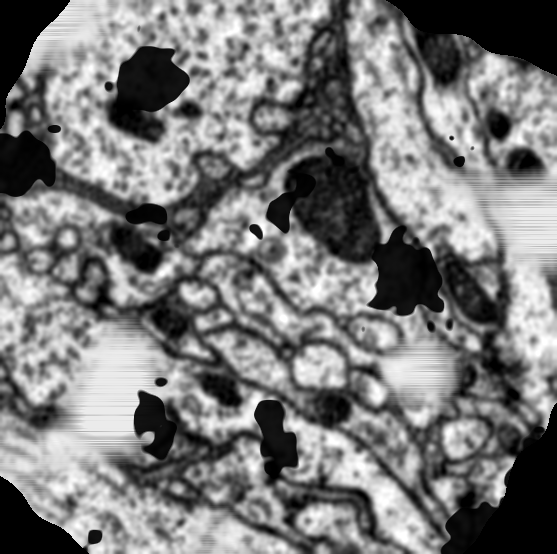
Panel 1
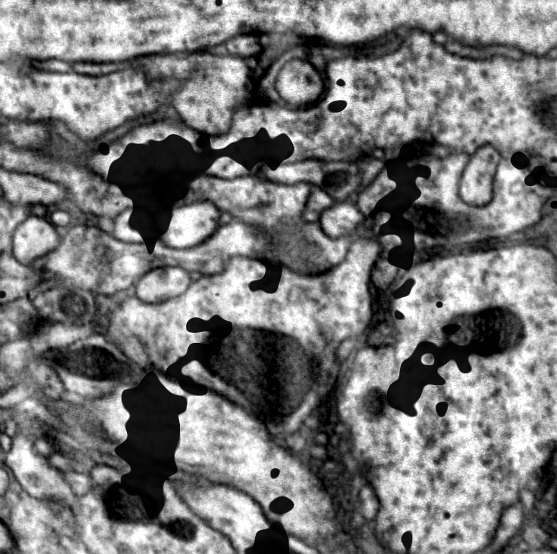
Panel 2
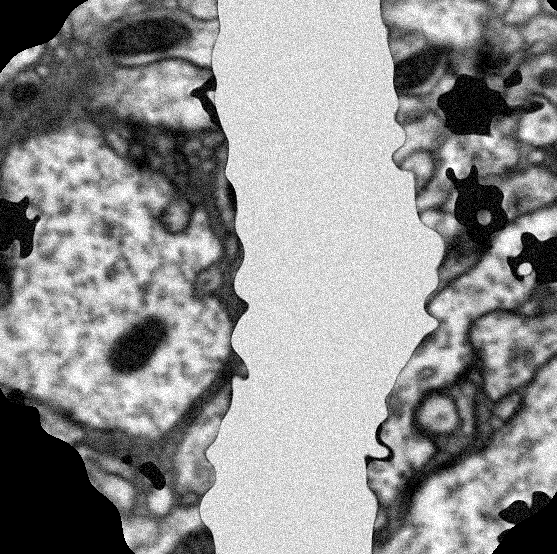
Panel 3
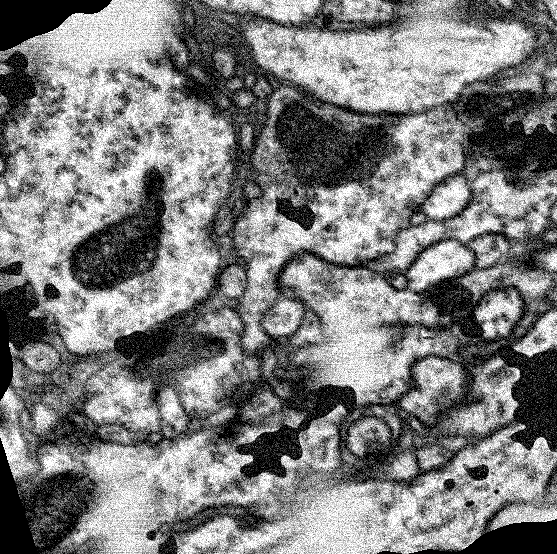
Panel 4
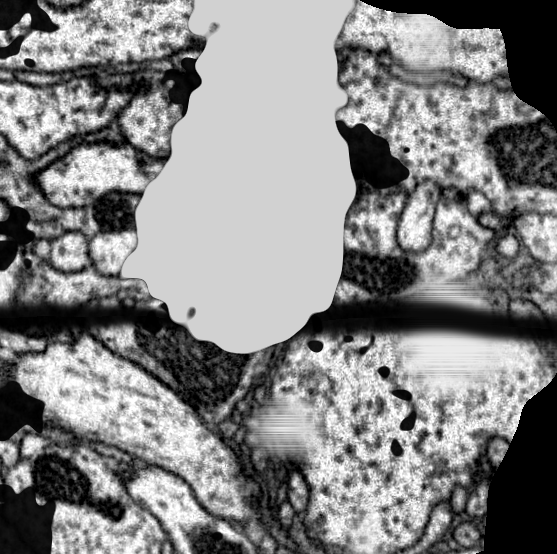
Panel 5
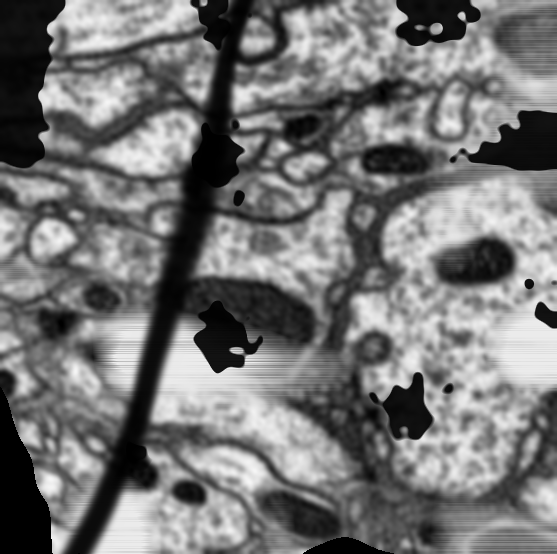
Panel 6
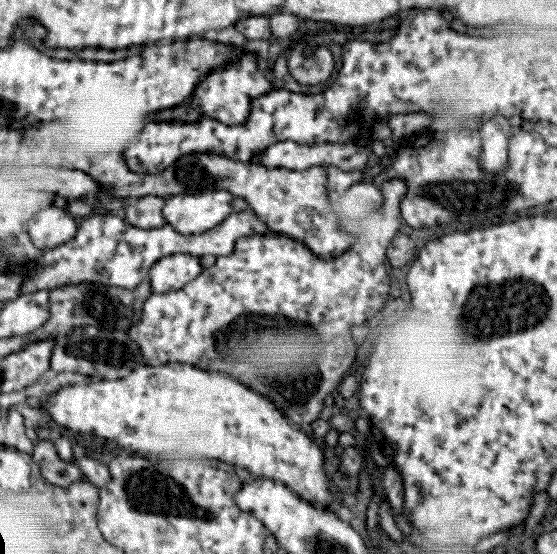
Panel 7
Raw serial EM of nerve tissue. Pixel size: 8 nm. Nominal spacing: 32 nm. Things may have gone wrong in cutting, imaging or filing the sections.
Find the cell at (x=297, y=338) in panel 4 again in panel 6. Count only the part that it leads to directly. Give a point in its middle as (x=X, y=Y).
(x=279, y=148)

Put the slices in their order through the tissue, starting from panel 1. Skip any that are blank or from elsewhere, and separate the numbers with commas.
1, 3, 6, 2, 5, 7, 4

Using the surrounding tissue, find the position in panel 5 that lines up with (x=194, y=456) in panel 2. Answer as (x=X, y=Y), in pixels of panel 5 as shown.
(x=127, y=433)

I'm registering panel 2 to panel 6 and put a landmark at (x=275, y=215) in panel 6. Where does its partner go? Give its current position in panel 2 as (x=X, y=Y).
(x=310, y=268)

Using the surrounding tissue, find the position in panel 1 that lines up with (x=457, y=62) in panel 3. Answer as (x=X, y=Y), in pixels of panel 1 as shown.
(x=497, y=344)

